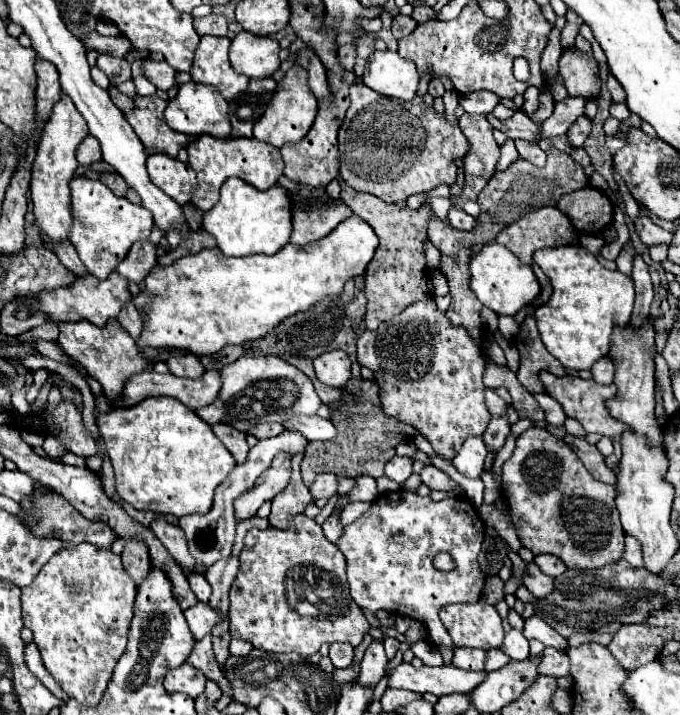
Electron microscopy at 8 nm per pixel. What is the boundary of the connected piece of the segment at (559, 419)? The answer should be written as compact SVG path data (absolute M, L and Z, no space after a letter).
M546 393L534 394L535 399L545 412L546 421L554 426L561 426L566 420L566 415L560 404Z

